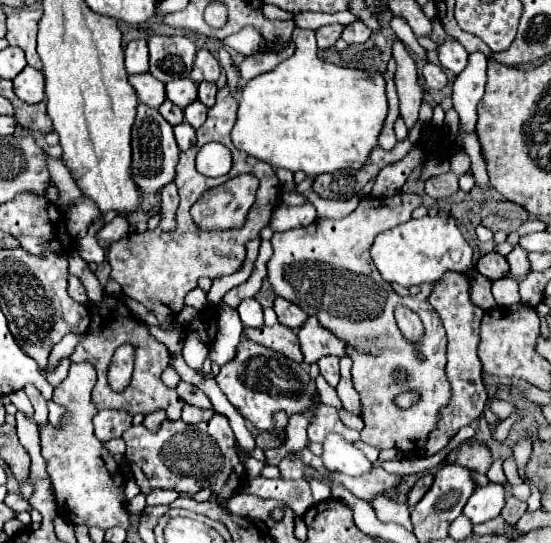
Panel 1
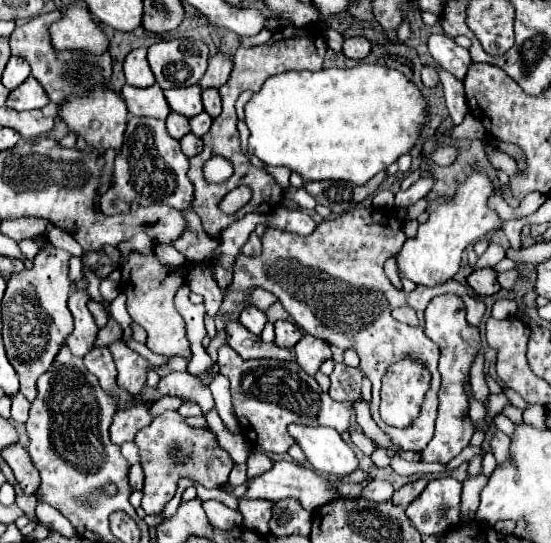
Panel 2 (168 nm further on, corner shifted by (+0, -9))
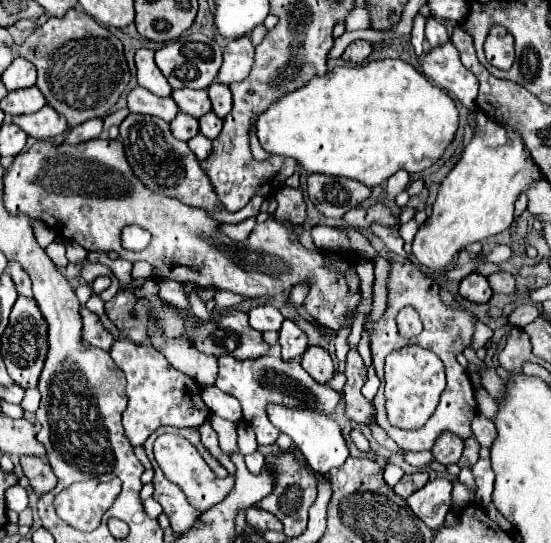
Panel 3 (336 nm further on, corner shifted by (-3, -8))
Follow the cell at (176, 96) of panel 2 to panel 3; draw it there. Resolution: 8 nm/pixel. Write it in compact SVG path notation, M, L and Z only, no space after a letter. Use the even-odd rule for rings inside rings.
M178 89L172 93L174 101L178 103L180 111L200 119L210 111L210 99L206 91L192 91L192 89Z

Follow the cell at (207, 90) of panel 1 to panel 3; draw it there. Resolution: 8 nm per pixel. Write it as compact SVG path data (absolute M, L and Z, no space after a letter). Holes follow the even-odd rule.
M212 83L208 87L208 95L210 95L210 101L212 101L212 111L224 119L230 109L232 109L232 93L228 89L228 85L222 85L222 83Z

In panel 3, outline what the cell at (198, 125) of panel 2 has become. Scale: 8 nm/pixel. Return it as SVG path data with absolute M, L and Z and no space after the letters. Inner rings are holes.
M206 113L200 117L200 133L208 139L216 139L222 131L222 119L216 117L216 113Z

